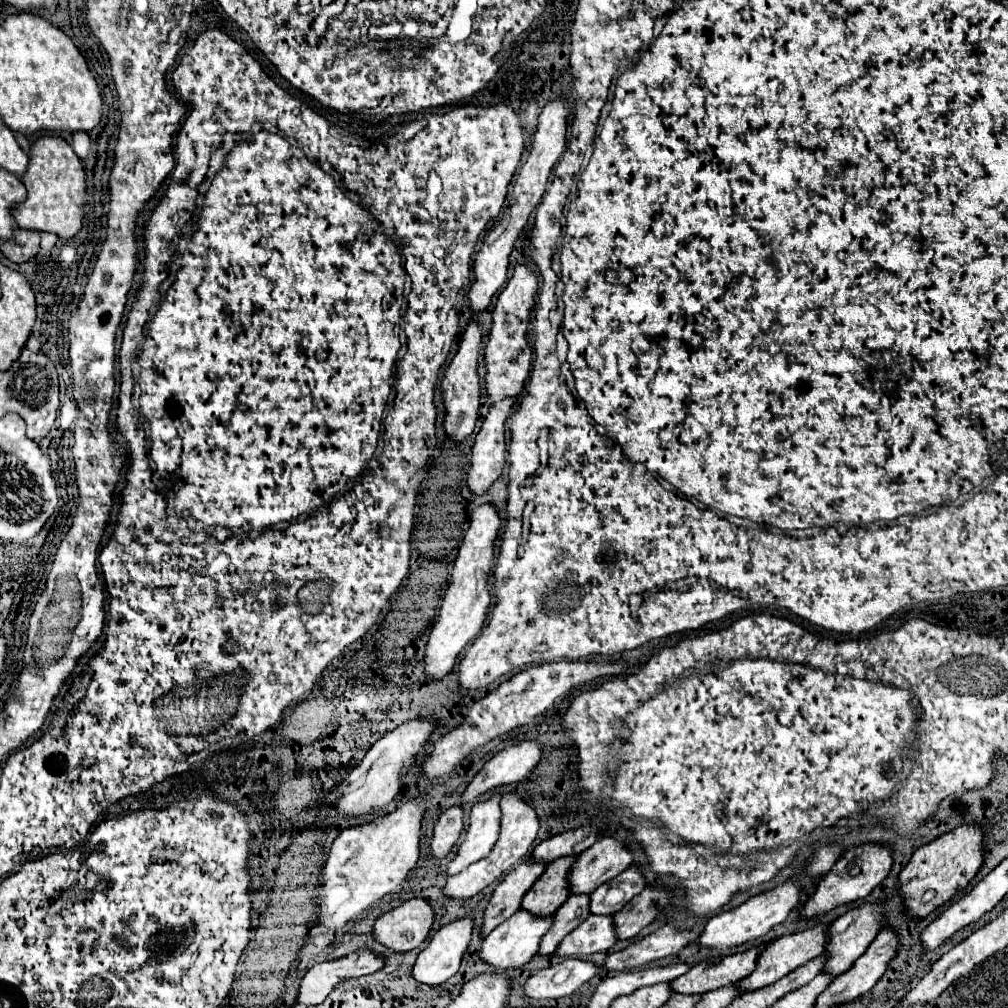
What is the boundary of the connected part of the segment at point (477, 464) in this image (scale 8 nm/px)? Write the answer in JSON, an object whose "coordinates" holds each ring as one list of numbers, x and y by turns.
{"coordinates":[[513,399,499,401,499,405,491,407,471,449,471,469,467,473,467,487,475,495,487,493,493,481,501,475,507,463,507,447,505,447,505,419,511,413]]}

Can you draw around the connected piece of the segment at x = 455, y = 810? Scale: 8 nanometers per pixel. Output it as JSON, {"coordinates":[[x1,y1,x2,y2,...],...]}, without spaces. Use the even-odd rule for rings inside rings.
{"coordinates":[[451,807,443,811,433,827,433,839,431,839,433,855,439,859,447,857,453,845,457,843,461,829,463,829,463,811,459,807]]}

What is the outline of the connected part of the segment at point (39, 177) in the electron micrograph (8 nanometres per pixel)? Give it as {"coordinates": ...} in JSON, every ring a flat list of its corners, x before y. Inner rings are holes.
{"coordinates":[[41,137,29,153,29,167,23,175,23,185,27,187,27,203,17,205,13,209,13,219,19,229,29,231,47,231,55,233,61,239,73,239,81,227,85,217,85,171,81,159,75,155,71,145,61,137]]}

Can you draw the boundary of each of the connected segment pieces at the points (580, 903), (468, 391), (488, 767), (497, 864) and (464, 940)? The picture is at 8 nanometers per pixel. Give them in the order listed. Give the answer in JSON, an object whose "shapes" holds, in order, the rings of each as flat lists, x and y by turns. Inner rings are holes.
{"shapes":[[[571,895,553,915,553,925,547,929,539,943,537,955,549,955,555,951,559,945,561,937,571,933,579,923,583,923,589,913,587,913,587,895]],[[471,321,463,335,459,351,453,357,451,365,445,371,445,377,441,381,441,397,443,397,443,405,445,405,443,425,445,425,447,437,457,445,463,443,473,433,477,417,479,417,479,377,477,377,479,349,481,349,481,325]],[[523,741,499,751,467,785,459,805,473,805,487,791,493,791,501,785,519,783,539,763,539,759,541,747,535,741]],[[505,793,501,797,501,831,499,831,499,839,493,847,493,851,479,859,477,863,469,865,467,869,463,869,461,873,457,873,455,877,449,877,443,893,449,899,459,899,459,901,467,901,471,897,475,897,477,893,481,893,483,889,487,889,489,885,497,883,503,875,507,875,515,865,523,863,529,859,531,849,533,849,533,841,537,839,537,829,539,829,539,819,537,813,533,811,533,807,529,803,525,803,523,799,519,799,517,793]],[[469,917,441,927,419,953,411,971,413,979,425,985,441,985,453,977,471,943,471,933,473,921]]]}

